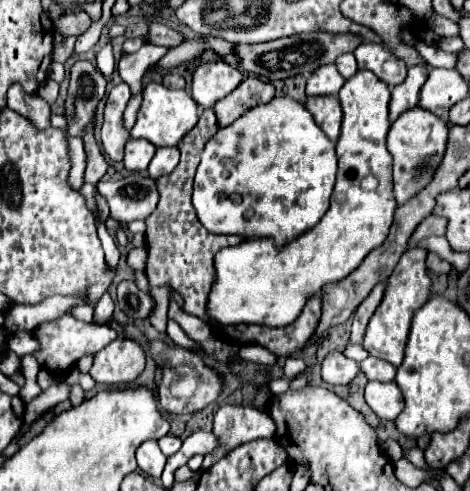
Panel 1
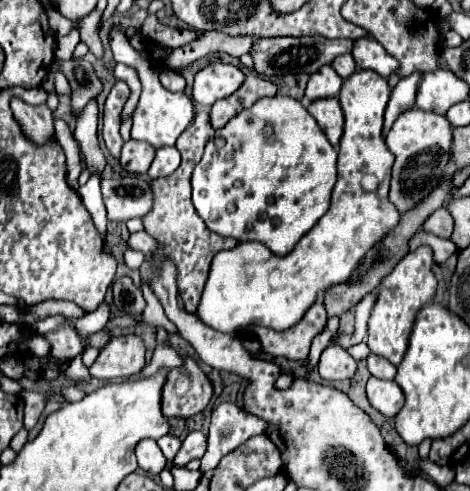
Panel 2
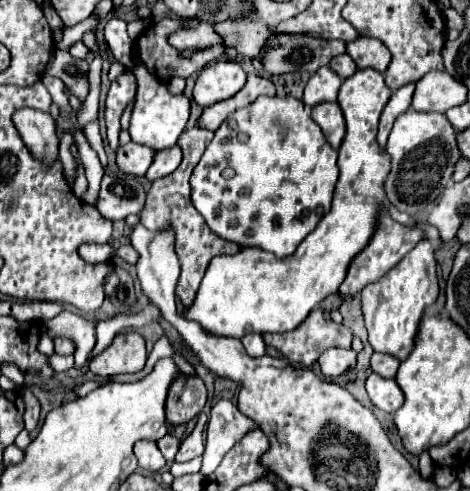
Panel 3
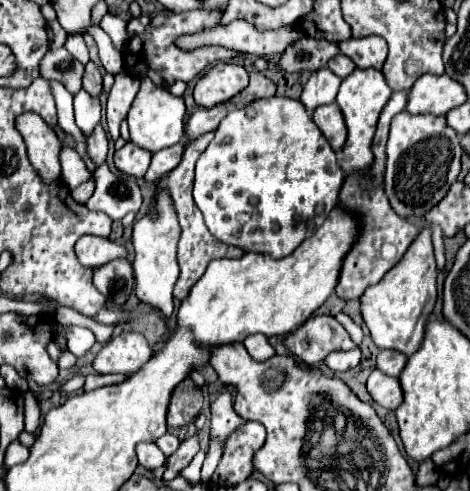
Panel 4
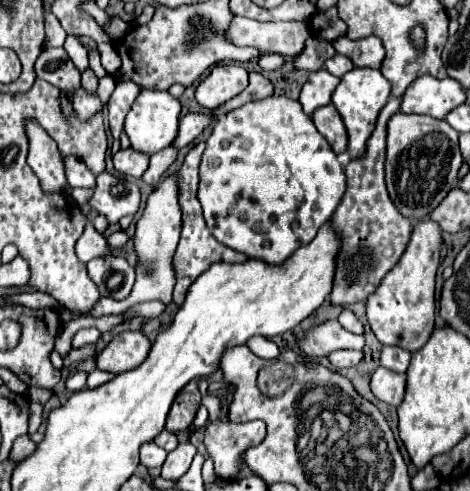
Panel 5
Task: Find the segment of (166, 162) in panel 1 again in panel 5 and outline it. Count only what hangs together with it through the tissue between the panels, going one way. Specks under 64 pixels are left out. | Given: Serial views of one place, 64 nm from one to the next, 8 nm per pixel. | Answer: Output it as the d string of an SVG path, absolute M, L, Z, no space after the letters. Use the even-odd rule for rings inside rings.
M168 146L168 148L152 154L150 156L150 166L144 172L142 180L148 182L148 184L156 184L162 178L162 174L174 164L176 156L178 156L178 148L174 148L174 146Z

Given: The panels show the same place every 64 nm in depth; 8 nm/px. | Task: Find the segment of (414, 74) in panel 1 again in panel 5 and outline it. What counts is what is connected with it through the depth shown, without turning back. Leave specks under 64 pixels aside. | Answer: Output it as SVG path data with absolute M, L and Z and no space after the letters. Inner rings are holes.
M390 96L388 104L382 108L378 116L378 124L374 134L366 144L366 156L360 160L352 160L346 172L346 192L342 196L340 206L336 208L332 222L340 234L340 252L336 258L336 274L334 274L334 288L330 294L332 304L354 304L364 302L370 292L376 290L380 280L386 276L388 270L400 260L404 254L414 224L396 212L392 204L386 184L384 184L384 156L386 156L386 124L392 114L400 110L400 98Z

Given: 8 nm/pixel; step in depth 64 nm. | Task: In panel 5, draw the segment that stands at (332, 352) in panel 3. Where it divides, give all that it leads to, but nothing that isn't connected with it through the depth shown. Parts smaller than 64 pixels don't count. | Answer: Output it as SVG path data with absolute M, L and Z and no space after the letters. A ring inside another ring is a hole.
M336 350L328 356L328 360L334 368L352 368L362 360L362 352L360 350Z

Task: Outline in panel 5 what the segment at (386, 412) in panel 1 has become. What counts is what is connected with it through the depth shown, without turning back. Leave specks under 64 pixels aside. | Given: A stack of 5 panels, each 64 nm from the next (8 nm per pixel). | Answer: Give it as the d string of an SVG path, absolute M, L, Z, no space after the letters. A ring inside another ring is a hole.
M376 368L376 372L372 374L372 380L370 380L370 390L380 402L398 406L406 392L406 376L388 372L386 368Z

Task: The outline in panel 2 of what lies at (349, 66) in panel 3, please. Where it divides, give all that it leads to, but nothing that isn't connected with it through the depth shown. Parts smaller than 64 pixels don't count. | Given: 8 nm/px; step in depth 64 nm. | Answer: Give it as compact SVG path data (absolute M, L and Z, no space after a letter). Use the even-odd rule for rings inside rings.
M344 54L344 56L338 56L338 58L332 62L332 68L346 80L346 78L356 70L356 62L354 62L352 54Z

